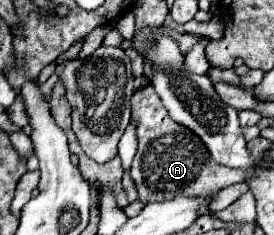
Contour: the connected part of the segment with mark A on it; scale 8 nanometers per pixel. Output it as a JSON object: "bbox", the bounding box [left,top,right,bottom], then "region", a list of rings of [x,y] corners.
{"bbox":[131,86,245,204],"region":[[[153,86],[137,90],[131,98],[131,108],[133,108],[133,120],[137,122],[137,140],[139,140],[139,148],[131,164],[131,178],[137,186],[139,202],[143,204],[165,202],[179,196],[207,198],[207,194],[213,194],[221,188],[245,180],[243,170],[233,170],[215,164],[215,160],[207,154],[203,142],[191,130],[169,118]]]}

